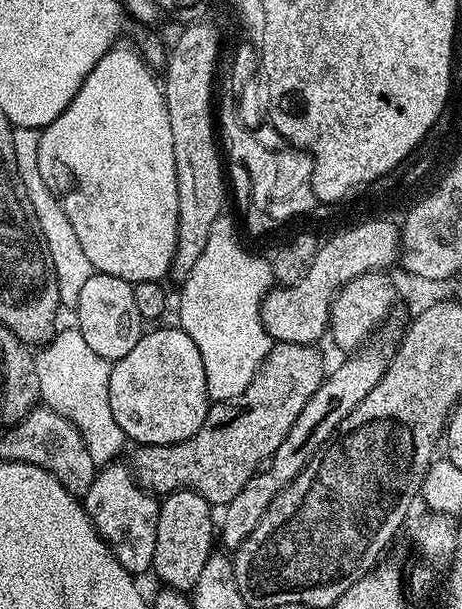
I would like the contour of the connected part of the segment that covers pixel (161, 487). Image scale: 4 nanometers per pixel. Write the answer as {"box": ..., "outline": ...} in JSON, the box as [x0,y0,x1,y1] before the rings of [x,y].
{"box":[131,343,327,507],"outline":[[[277,343],[259,367],[255,379],[235,399],[214,401],[203,419],[203,427],[191,439],[174,445],[142,445],[134,448],[131,468],[138,485],[154,495],[190,489],[214,507],[224,507],[243,491],[247,479],[257,474],[287,439],[287,431],[299,419],[299,411],[315,395],[327,376],[325,361],[317,345]]]}

